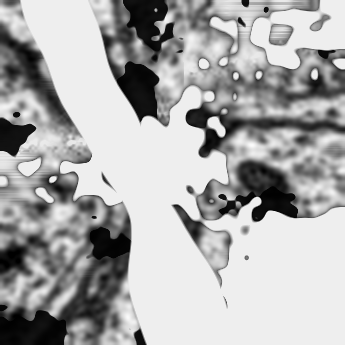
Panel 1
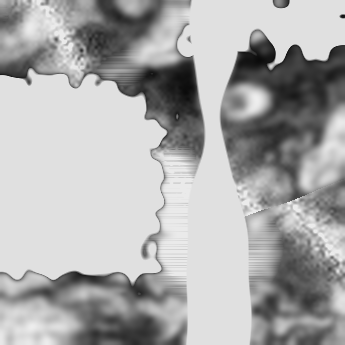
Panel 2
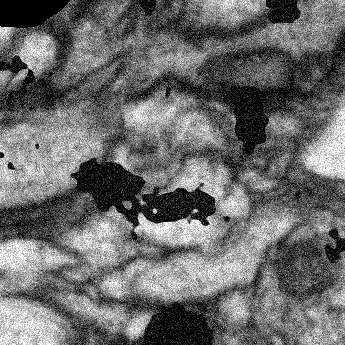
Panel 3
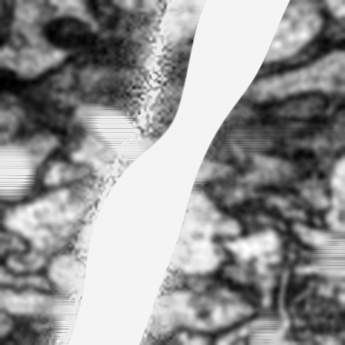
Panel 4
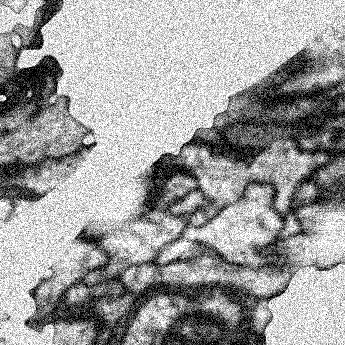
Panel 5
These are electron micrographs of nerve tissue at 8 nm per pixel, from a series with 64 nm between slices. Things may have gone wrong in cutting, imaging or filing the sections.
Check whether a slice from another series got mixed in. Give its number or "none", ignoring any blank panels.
1

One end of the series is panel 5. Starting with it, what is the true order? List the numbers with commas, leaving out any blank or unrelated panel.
5, 3, 4, 2

